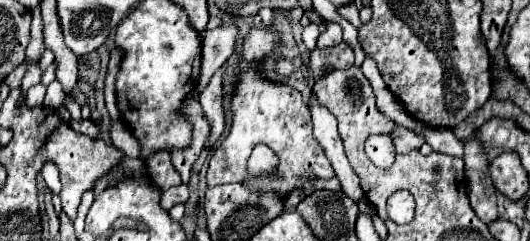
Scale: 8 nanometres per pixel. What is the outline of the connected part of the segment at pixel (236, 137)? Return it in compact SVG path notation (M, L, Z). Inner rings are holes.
M266 27L264 29L252 29L248 33L248 39L244 43L244 57L248 59L248 65L242 65L240 83L238 83L238 89L236 89L236 93L232 97L232 129L230 129L228 137L222 141L222 145L214 149L212 159L210 159L210 167L208 167L208 175L206 175L206 183L210 187L218 185L218 183L224 183L224 181L240 181L240 183L248 183L250 189L258 189L258 193L262 193L266 189L274 189L274 193L278 193L282 199L286 199L294 189L300 189L308 179L332 179L334 177L334 169L330 167L330 161L326 161L324 149L320 147L318 141L313 137L310 109L302 103L300 93L296 89L292 89L292 87L270 83L256 69L256 65L258 65L256 59L260 59L266 53L274 51L278 35L280 33L276 29L266 29ZM258 143L268 145L278 155L278 161L280 161L274 177L266 177L266 181L252 181L250 175L248 175L248 169L246 169L246 161L248 161L252 149Z

